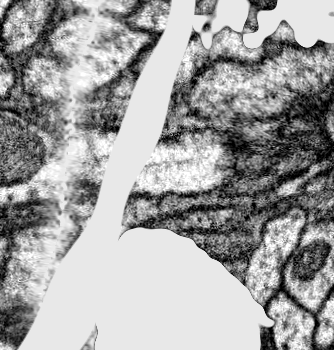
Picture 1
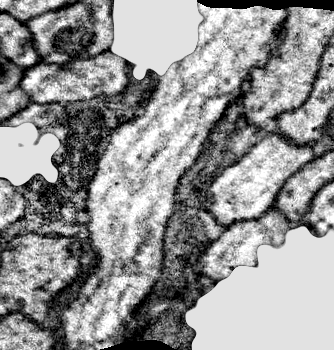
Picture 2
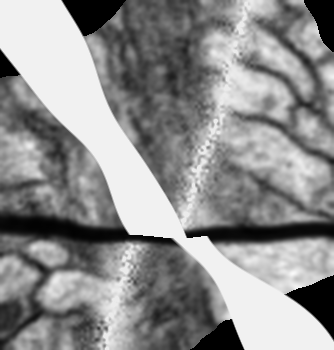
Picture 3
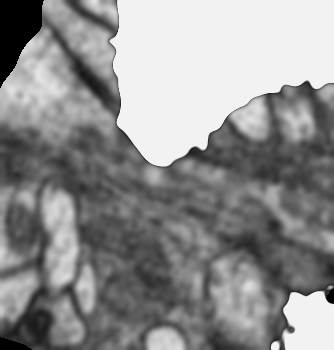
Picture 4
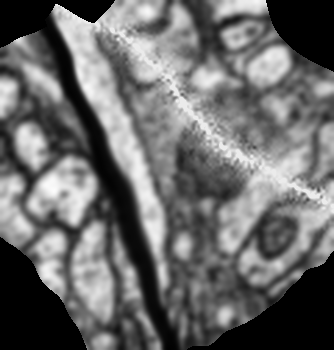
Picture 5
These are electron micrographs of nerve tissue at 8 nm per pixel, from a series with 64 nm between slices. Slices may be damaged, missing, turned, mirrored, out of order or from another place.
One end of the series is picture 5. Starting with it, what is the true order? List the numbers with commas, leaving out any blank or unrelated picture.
5, 1, 4, 3, 2

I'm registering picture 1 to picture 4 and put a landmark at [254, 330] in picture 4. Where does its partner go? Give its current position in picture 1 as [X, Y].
[13, 298]

